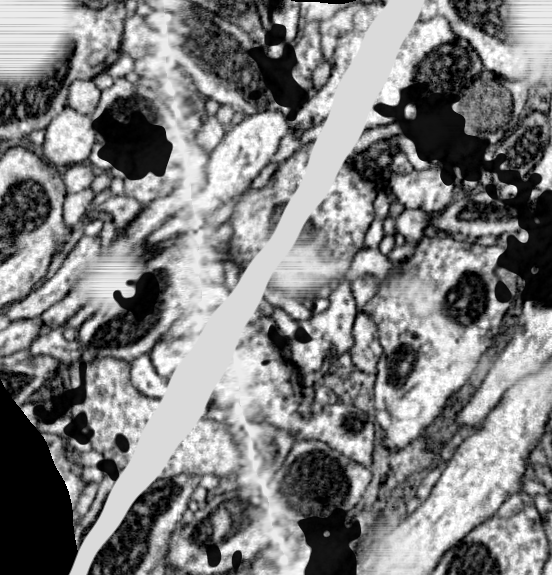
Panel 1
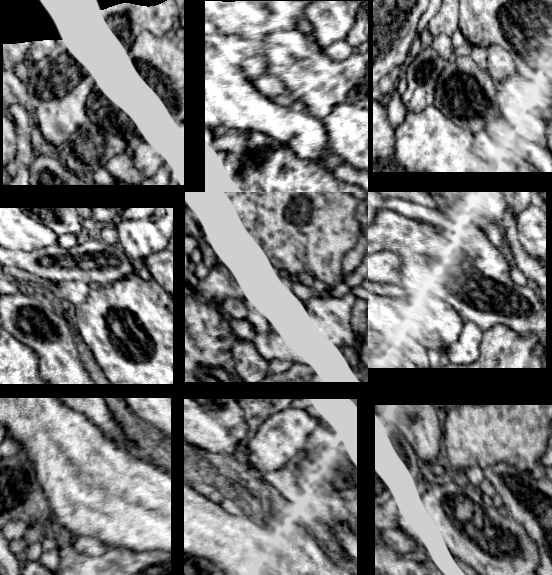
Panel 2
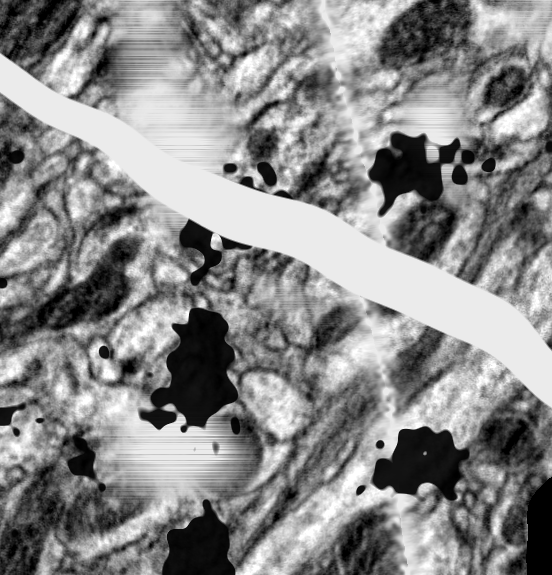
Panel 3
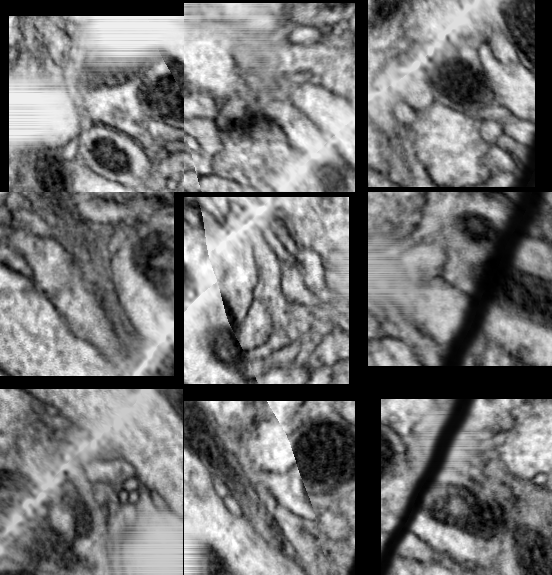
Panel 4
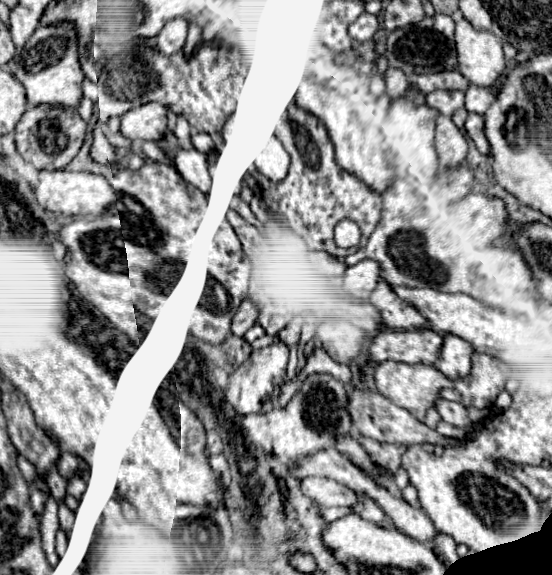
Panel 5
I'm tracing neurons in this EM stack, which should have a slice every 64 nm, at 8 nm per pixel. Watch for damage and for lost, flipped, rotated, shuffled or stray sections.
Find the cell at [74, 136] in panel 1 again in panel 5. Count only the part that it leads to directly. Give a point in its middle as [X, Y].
[481, 58]

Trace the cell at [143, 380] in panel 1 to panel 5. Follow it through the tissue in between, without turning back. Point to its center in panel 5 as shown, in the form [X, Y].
[455, 364]

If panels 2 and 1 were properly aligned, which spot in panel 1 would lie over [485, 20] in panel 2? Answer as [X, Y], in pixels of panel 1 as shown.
[92, 45]

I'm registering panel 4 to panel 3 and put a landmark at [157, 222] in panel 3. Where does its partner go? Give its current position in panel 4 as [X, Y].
[438, 199]

